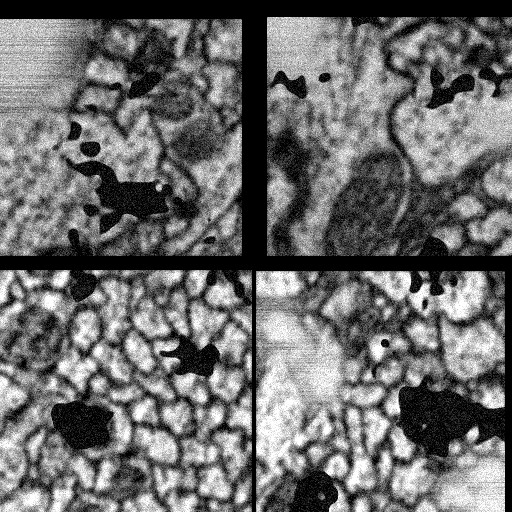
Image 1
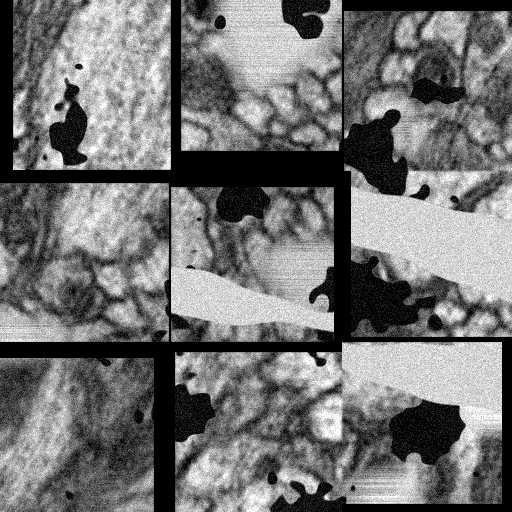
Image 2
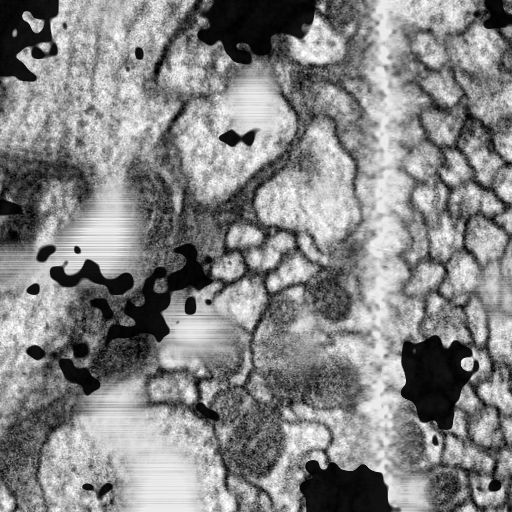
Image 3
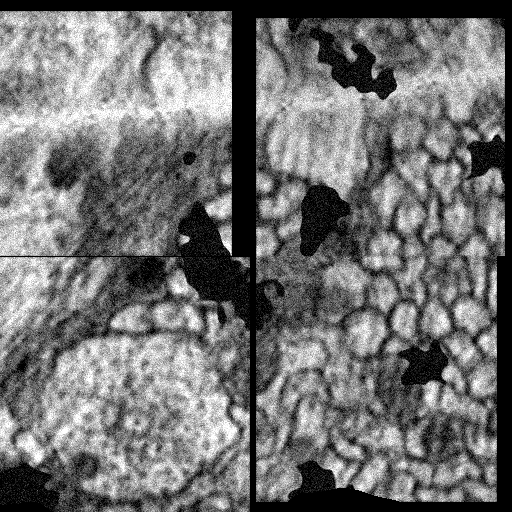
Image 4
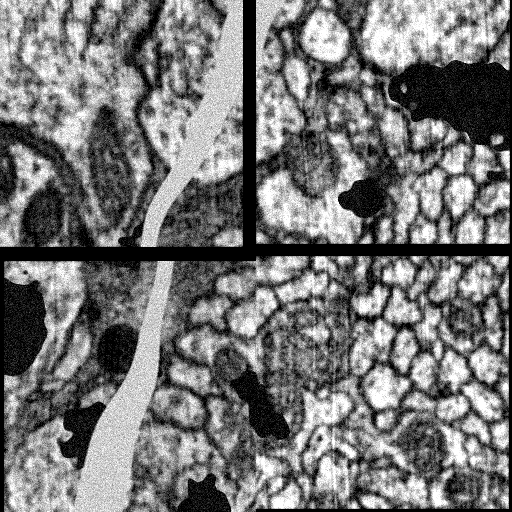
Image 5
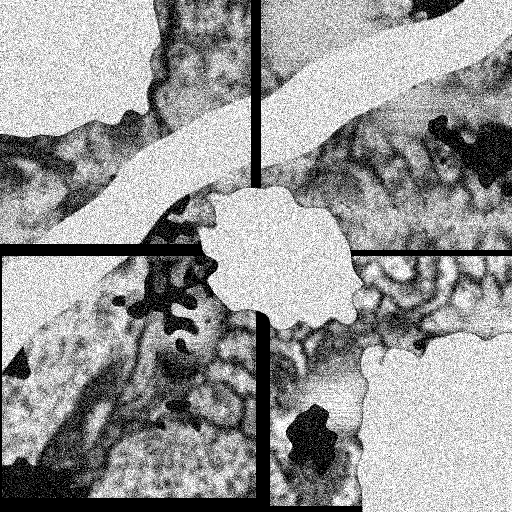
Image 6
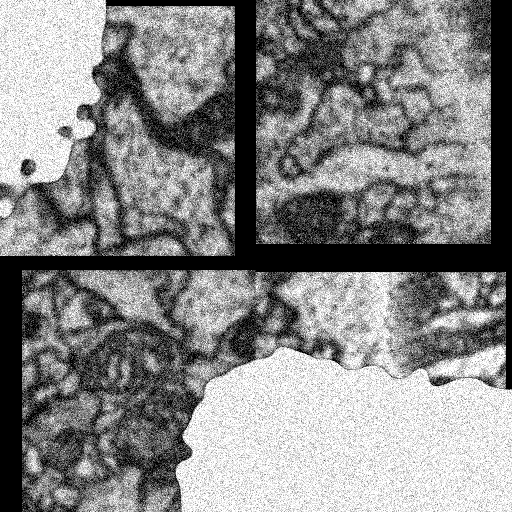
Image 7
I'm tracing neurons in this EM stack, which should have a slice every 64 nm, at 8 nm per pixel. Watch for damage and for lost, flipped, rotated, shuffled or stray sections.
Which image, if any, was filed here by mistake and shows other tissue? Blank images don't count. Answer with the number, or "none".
7

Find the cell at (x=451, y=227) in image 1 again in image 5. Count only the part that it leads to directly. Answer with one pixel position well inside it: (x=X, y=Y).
(x=242, y=284)

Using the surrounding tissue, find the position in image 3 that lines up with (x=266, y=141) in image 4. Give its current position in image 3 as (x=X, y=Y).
(x=253, y=198)

